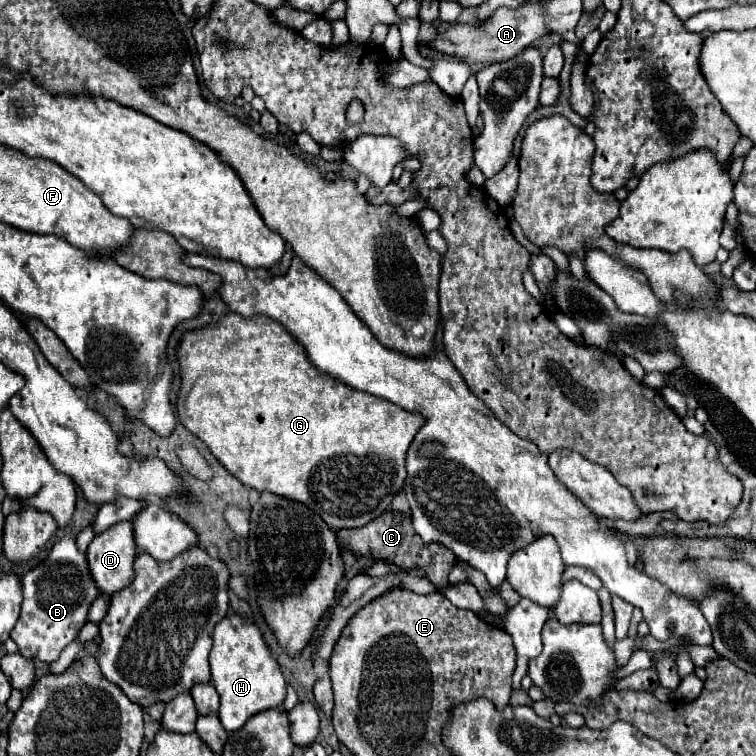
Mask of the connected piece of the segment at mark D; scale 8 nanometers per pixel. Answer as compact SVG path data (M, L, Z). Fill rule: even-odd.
M120 522L120 524L114 524L112 528L104 530L102 534L98 534L88 550L88 564L90 564L90 572L94 576L94 582L98 584L100 592L106 592L106 594L112 594L112 592L118 592L120 588L128 586L132 582L132 576L134 576L134 560L138 556L136 552L136 542L132 540L132 522Z

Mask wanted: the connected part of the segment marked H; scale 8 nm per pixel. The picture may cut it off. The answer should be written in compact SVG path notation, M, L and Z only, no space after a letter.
M230 614L214 628L214 648L210 652L210 670L212 684L220 694L220 722L232 732L244 726L248 718L254 714L276 708L284 702L286 696L286 680L282 670L266 646L262 632L256 624L244 620L240 614Z

